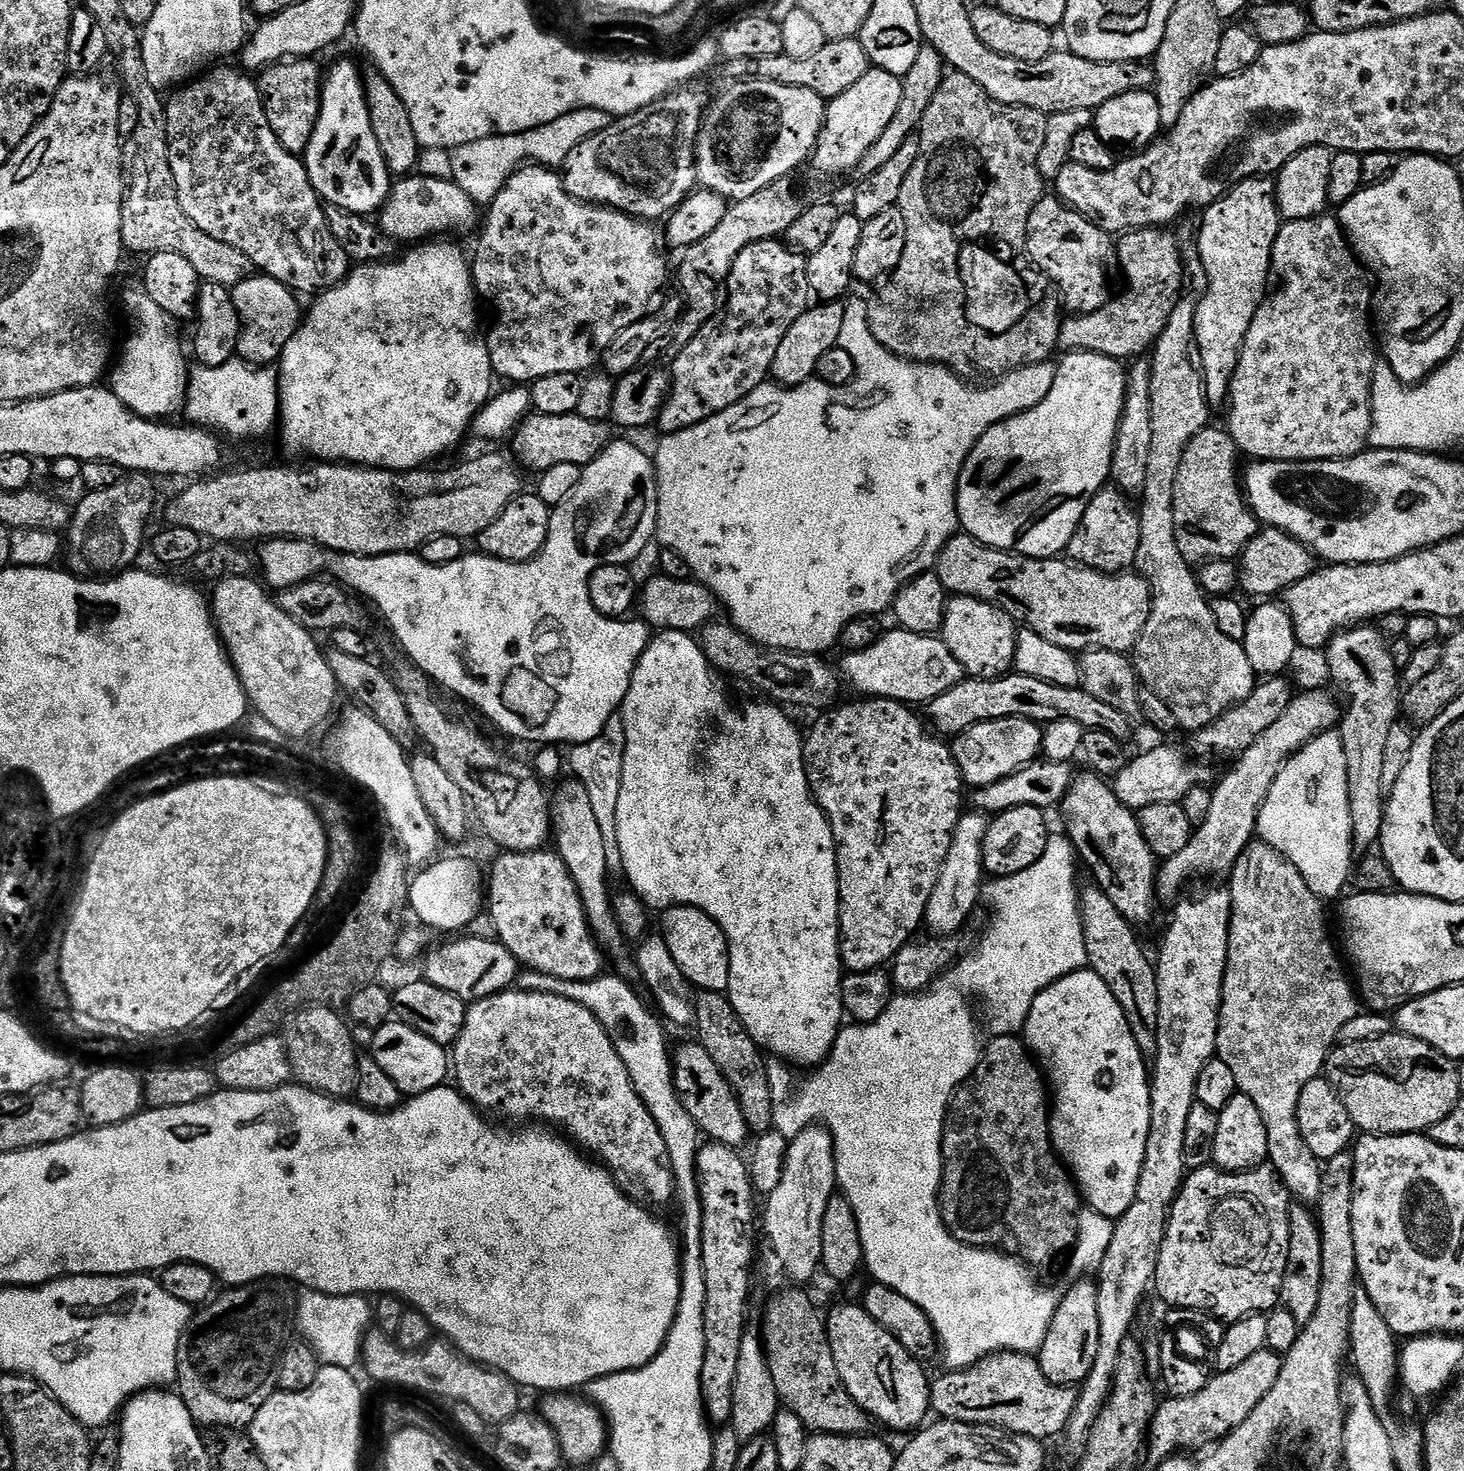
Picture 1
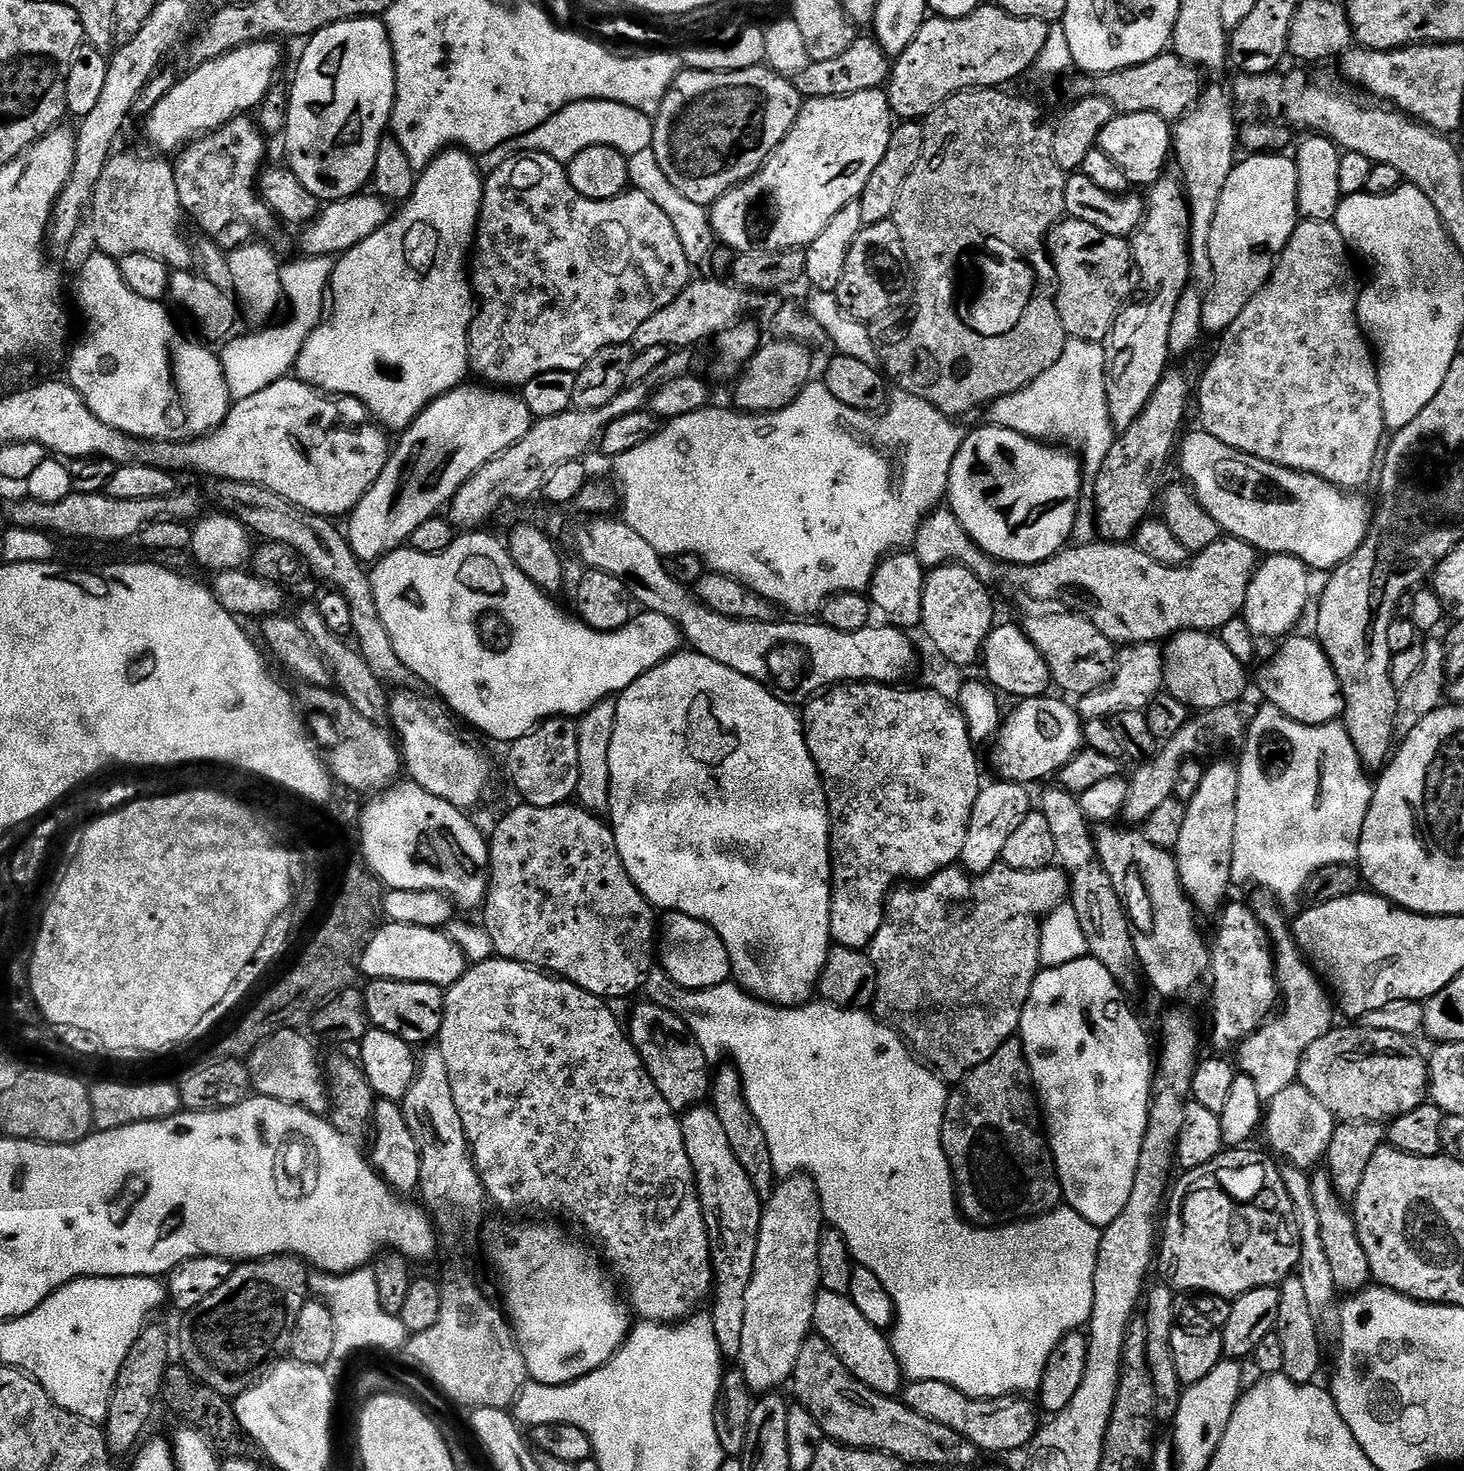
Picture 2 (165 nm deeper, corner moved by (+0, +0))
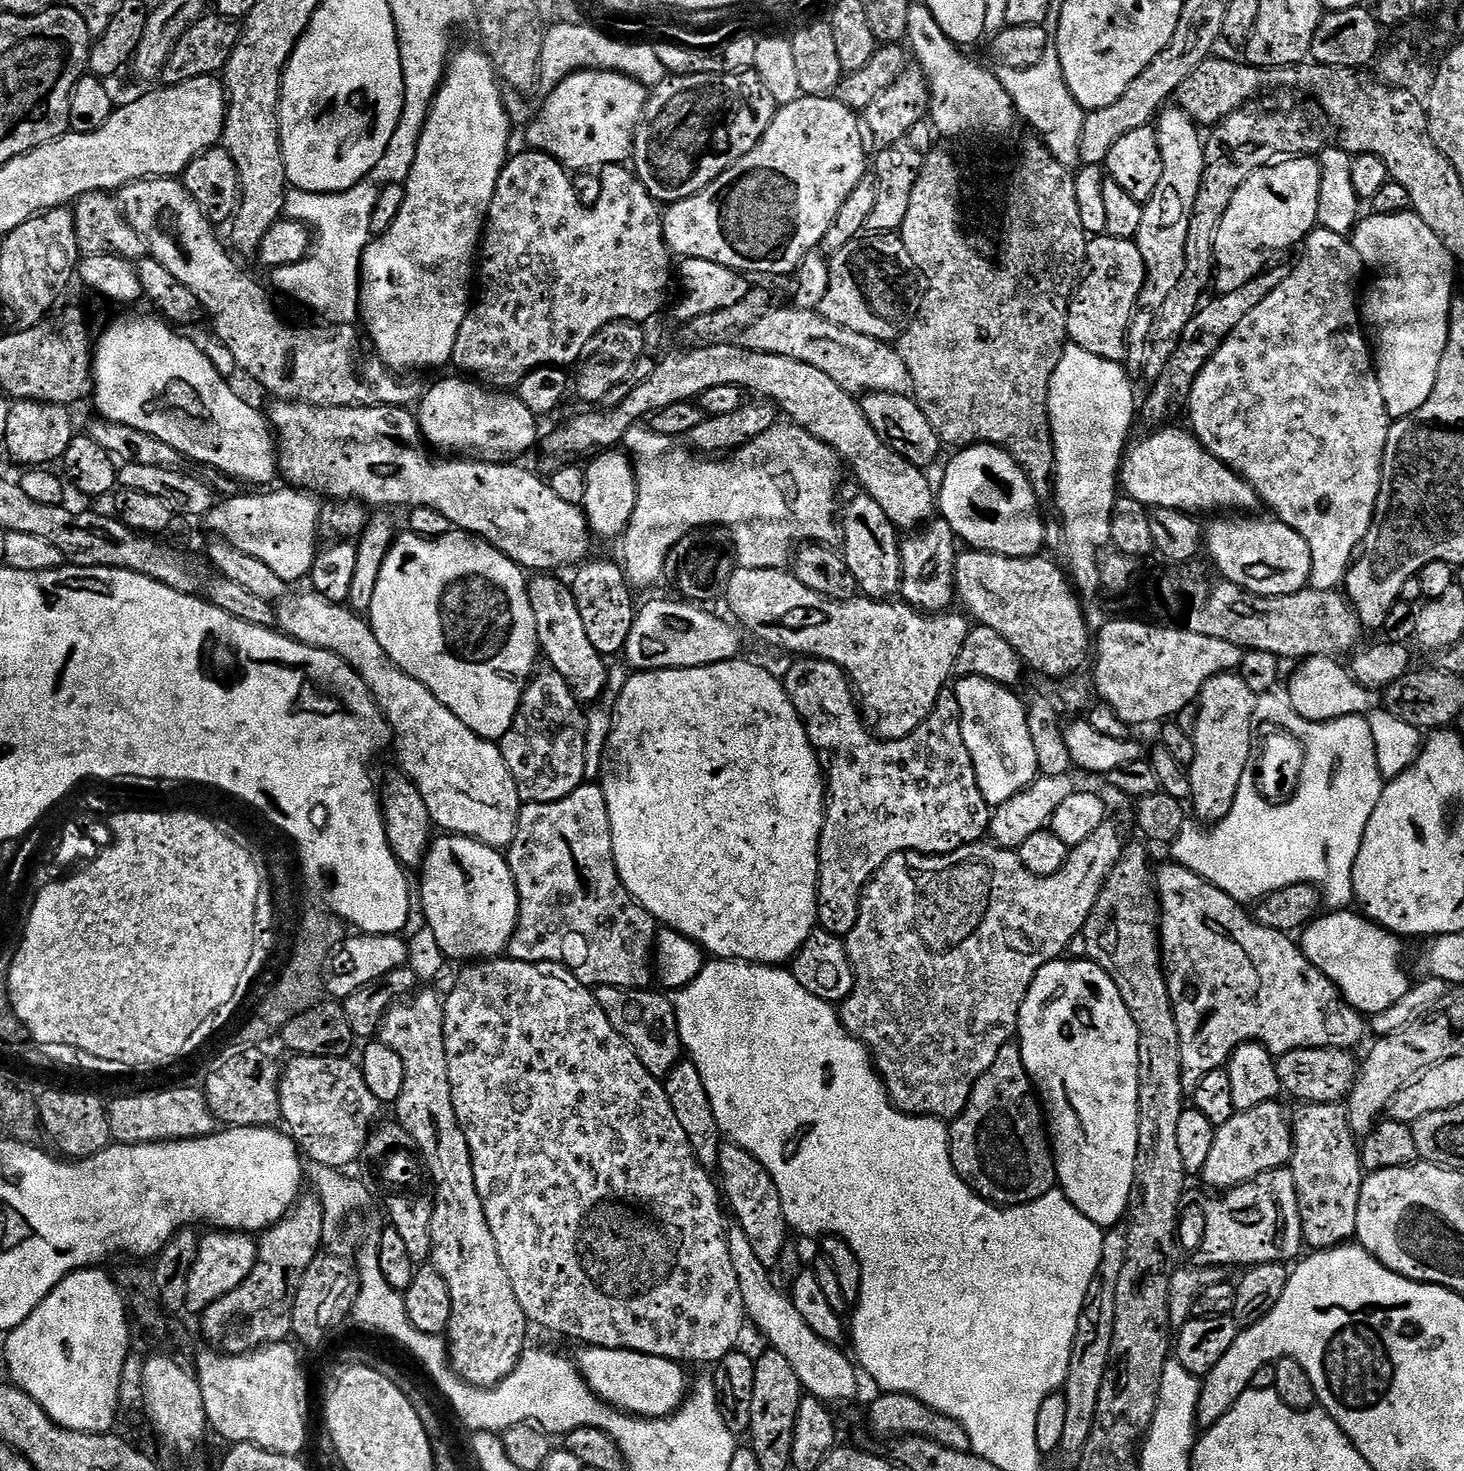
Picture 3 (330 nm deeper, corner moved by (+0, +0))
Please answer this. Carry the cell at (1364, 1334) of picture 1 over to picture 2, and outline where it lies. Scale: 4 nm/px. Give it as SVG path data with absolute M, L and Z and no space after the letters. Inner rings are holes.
M1320 1170L1315 1175L1311 1177L1314 1211L1318 1214L1318 1234L1322 1234L1322 1247L1326 1250L1326 1258L1330 1261L1334 1286L1344 1294L1362 1292L1369 1287L1372 1271L1370 1258L1366 1258L1366 1250L1362 1250L1362 1242L1358 1238L1355 1215L1334 1190L1332 1179L1328 1177L1327 1171Z

